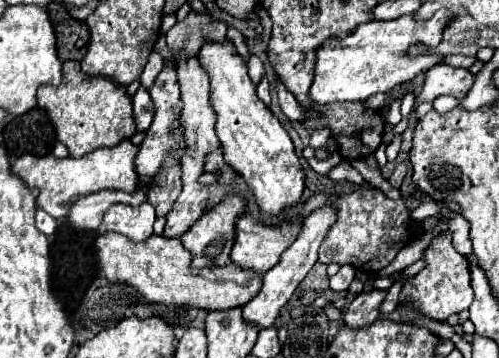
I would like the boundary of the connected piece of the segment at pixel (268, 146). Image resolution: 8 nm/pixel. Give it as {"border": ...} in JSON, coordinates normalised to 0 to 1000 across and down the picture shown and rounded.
{"border":[[[411,115],[399,137],[399,170],[423,215],[423,271],[427,304],[435,316],[435,383],[447,399],[447,416],[419,427],[411,478],[443,478],[439,511],[451,534],[463,534],[471,478],[495,506],[507,528],[515,573],[535,601],[555,601],[583,573],[595,573],[607,522],[611,522],[611,478],[599,455],[599,439],[587,422],[583,383],[563,355],[555,327],[527,293],[527,282],[511,260],[511,237],[495,209],[495,176],[475,154],[475,137],[463,115],[455,120],[423,120]]]}

